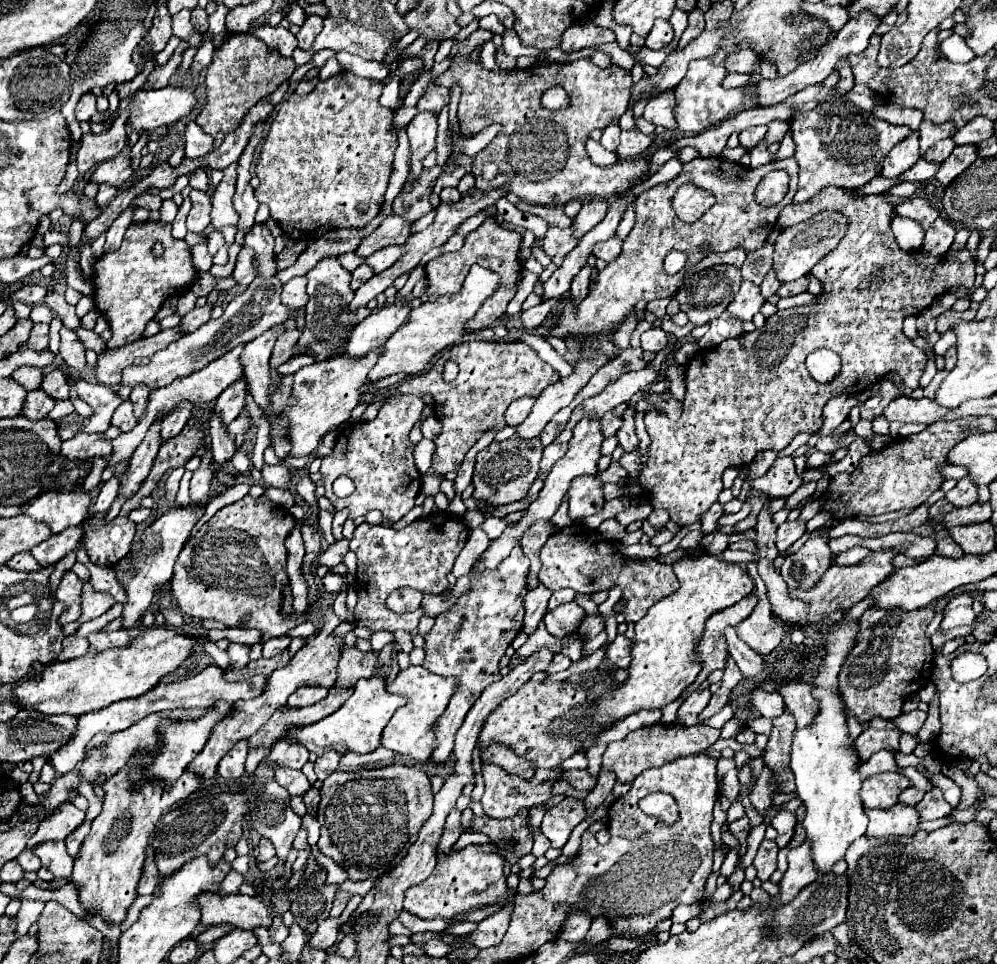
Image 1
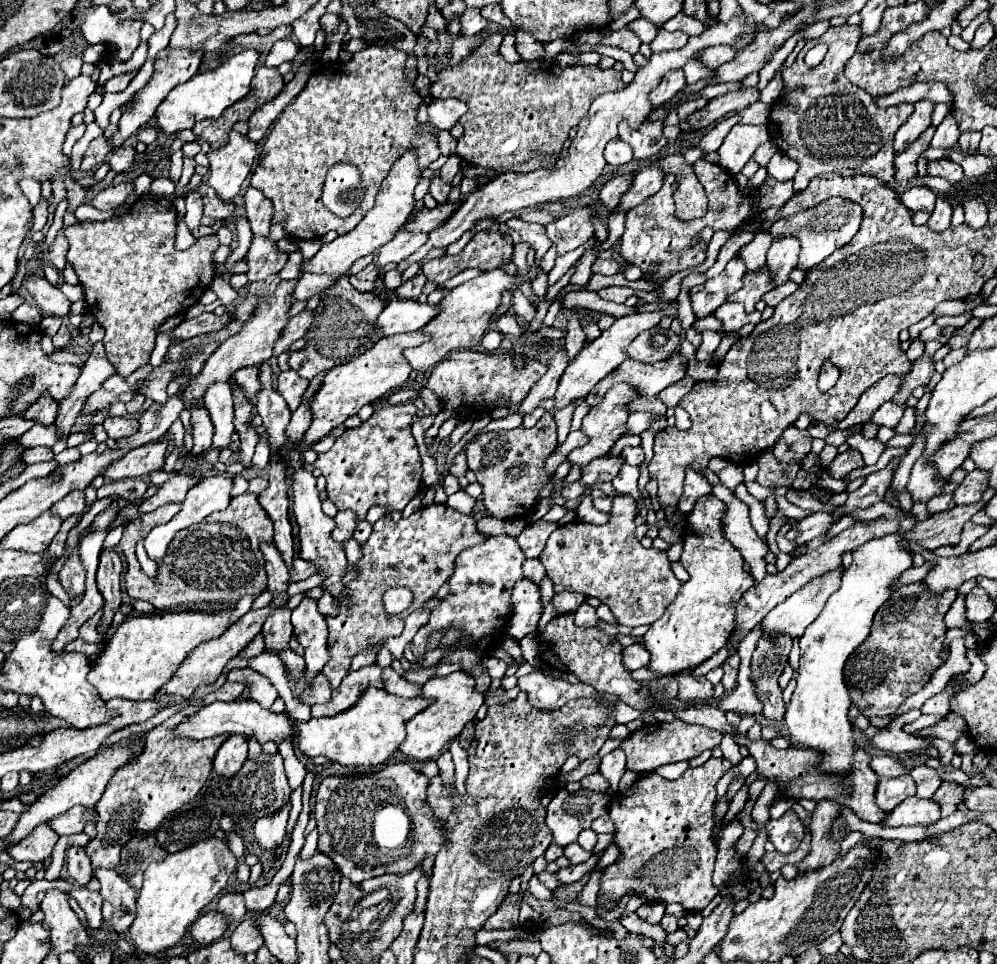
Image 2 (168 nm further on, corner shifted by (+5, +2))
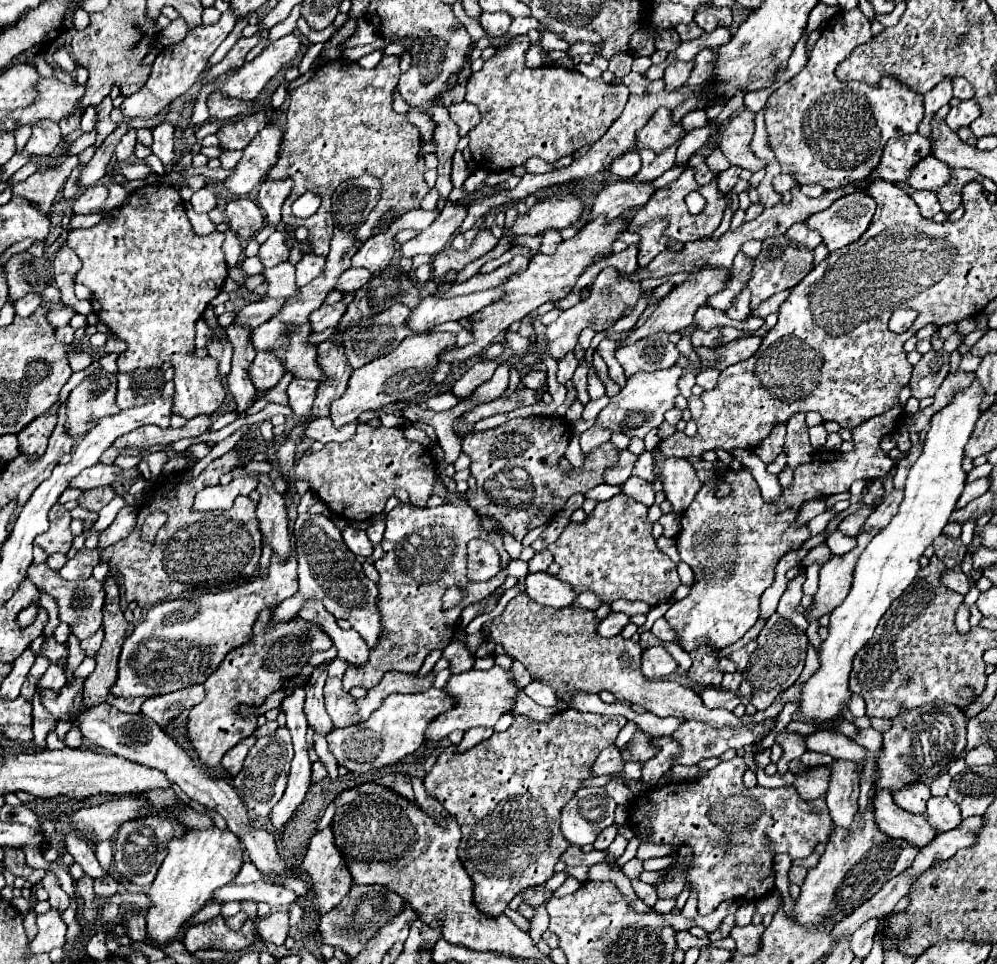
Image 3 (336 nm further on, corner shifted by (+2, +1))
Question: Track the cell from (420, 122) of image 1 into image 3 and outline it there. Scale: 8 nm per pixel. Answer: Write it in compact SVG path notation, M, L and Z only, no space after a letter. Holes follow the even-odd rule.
M303 255L303 259L295 265L297 269L297 285L303 287L307 285L309 281L313 281L315 277L319 277L323 273L323 267L325 267L325 257L319 257L319 255Z

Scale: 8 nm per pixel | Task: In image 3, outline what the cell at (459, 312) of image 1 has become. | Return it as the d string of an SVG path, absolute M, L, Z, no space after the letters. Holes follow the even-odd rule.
M603 215L589 221L579 233L575 239L571 241L563 241L555 255L535 255L529 263L529 267L523 271L523 273L517 273L517 275L511 275L501 287L507 287L507 299L501 299L499 303L493 303L491 307L485 307L485 311L479 311L479 315L473 315L469 321L473 325L473 337L475 341L463 349L457 349L455 351L447 351L447 355L443 355L441 361L447 361L447 363L459 363L459 361L465 361L477 353L481 353L499 333L507 331L507 327L515 321L521 321L525 315L529 315L531 311L535 311L537 307L541 307L543 303L547 301L559 301L563 297L567 297L579 275L597 259L597 257L605 257L605 255L611 255L613 249L613 241L617 241L619 233L627 231L627 225L629 225L629 219L625 217L617 217L613 221L607 221Z

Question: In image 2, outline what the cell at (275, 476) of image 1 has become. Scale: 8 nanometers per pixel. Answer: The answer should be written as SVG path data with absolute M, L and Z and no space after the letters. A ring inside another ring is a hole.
M260 440L256 444L256 452L254 452L254 458L252 458L252 466L262 470L268 466L268 460L270 460L270 450L268 450L268 442Z

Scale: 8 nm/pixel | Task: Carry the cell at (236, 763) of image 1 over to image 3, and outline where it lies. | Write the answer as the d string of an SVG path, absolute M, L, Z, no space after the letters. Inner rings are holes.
M245 737L243 741L239 741L233 749L229 749L225 755L223 755L223 761L221 765L231 773L231 775L237 775L241 771L241 765L249 753L249 749L253 747L255 743L255 737Z

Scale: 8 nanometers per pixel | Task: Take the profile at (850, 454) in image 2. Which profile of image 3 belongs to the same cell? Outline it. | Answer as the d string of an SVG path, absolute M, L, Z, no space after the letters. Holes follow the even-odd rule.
M897 403L887 413L869 419L855 427L853 449L849 453L817 449L811 455L811 463L799 465L793 471L793 483L781 491L777 501L763 501L757 481L747 467L739 471L727 469L711 483L705 483L695 495L693 503L681 515L681 531L677 535L677 549L681 561L685 561L695 575L691 593L675 601L665 619L681 635L679 645L685 651L693 651L701 645L713 649L725 649L739 641L759 619L759 601L767 587L775 581L775 567L783 555L797 551L809 537L807 525L797 525L795 519L805 501L815 497L827 497L849 491L855 479L879 479L895 463L885 459L879 447L883 435L897 431L899 419L905 415L905 405ZM717 481L731 485L731 493L717 497Z

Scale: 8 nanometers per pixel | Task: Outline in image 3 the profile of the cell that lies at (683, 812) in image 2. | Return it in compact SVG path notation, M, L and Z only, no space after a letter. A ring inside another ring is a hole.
M733 757L731 761L721 761L717 767L709 771L707 777L697 781L683 781L683 783L669 783L661 791L651 791L645 797L637 799L637 807L631 811L631 821L639 833L651 829L651 837L645 841L653 843L669 843L673 847L689 845L693 849L693 867L681 875L679 865L669 869L669 879L657 885L659 897L677 897L683 891L683 883L689 881L699 895L699 913L709 915L717 909L721 901L727 899L759 899L775 889L775 869L773 859L777 853L789 853L791 859L809 857L815 851L817 843L827 843L835 825L827 815L825 797L803 801L797 795L795 787L753 787L747 789L743 785L745 761L743 757Z

